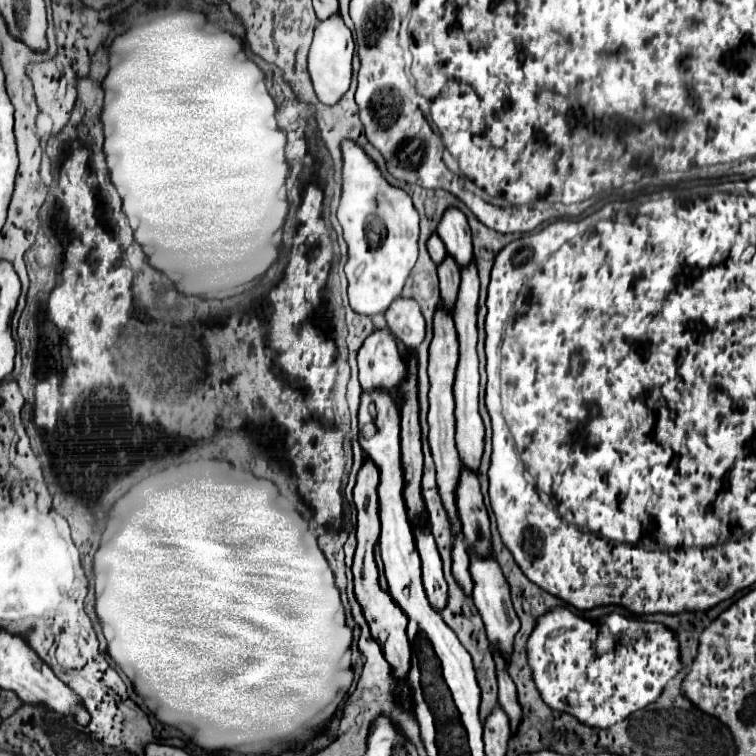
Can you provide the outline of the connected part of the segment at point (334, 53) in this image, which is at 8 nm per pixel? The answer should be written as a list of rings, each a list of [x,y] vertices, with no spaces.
[[[333,16],[333,20],[323,20],[315,28],[313,44],[311,44],[309,58],[307,58],[307,62],[309,62],[307,68],[309,68],[313,90],[315,90],[315,96],[319,98],[319,102],[333,106],[349,90],[351,74],[353,74],[353,48],[355,48],[355,44],[353,44],[351,32],[343,24],[341,16]]]

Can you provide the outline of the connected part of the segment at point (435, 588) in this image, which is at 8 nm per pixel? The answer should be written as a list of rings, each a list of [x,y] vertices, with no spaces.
[[[413,528],[417,550],[423,562],[423,586],[431,608],[441,612],[447,606],[447,582],[443,578],[441,558],[429,528]]]

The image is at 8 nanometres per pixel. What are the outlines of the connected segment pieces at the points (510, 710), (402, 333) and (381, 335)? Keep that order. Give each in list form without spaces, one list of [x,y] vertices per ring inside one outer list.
[[[495,654],[495,664],[497,664],[497,678],[499,678],[499,704],[503,708],[503,712],[509,718],[509,726],[511,726],[511,734],[517,732],[523,712],[521,706],[517,702],[517,692],[515,692],[515,684],[511,682],[509,674],[507,674],[507,662]]]
[[[397,298],[385,312],[389,330],[407,346],[417,348],[425,338],[425,320],[413,298]]]
[[[387,328],[373,330],[357,352],[359,382],[363,388],[383,388],[397,398],[397,386],[405,378],[405,362],[397,350],[395,336]]]

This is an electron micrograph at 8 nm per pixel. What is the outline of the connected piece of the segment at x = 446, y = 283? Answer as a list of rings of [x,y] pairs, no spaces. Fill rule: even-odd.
[[[447,254],[445,260],[439,264],[439,282],[441,282],[441,306],[449,308],[451,312],[459,284],[459,266],[451,254]]]

